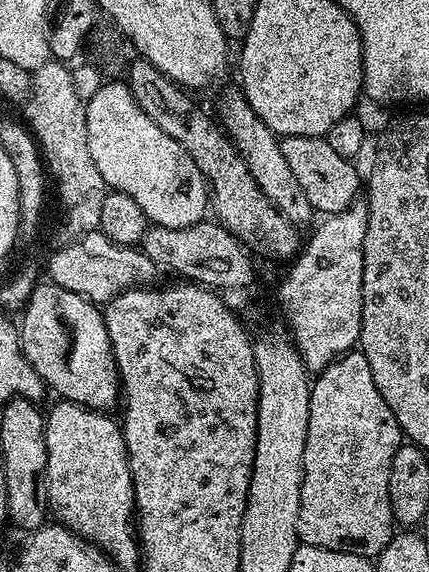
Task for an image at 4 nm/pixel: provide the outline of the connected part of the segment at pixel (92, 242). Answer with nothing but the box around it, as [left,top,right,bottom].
[48,230,159,306]

